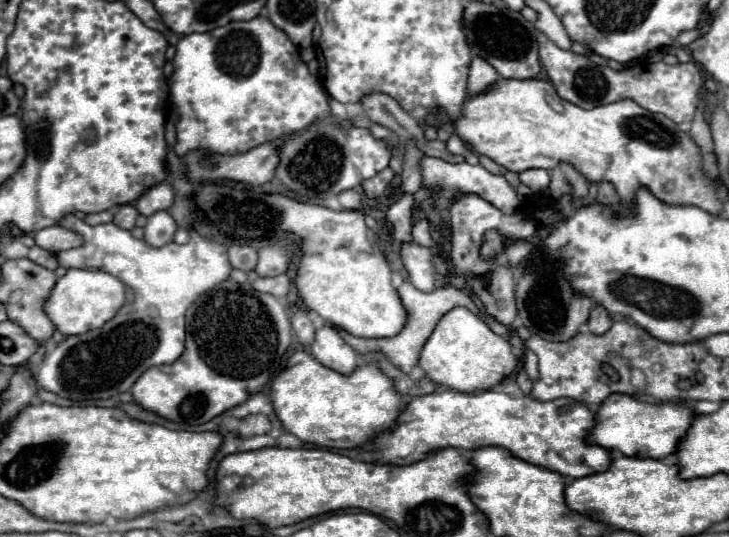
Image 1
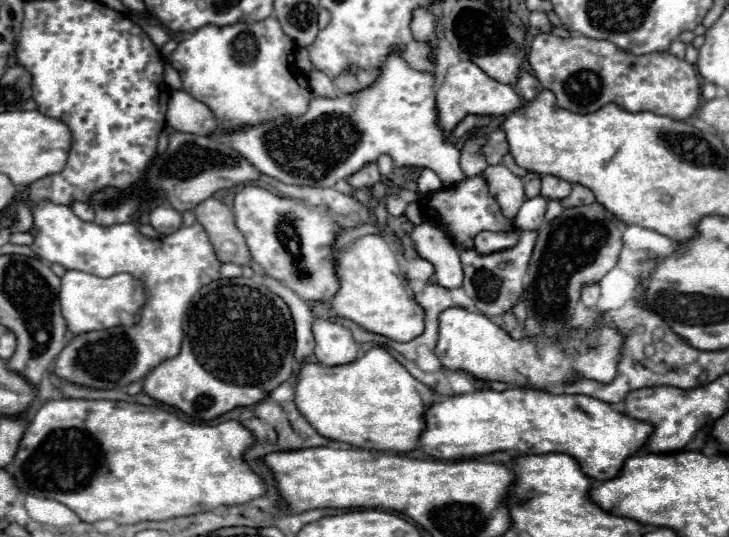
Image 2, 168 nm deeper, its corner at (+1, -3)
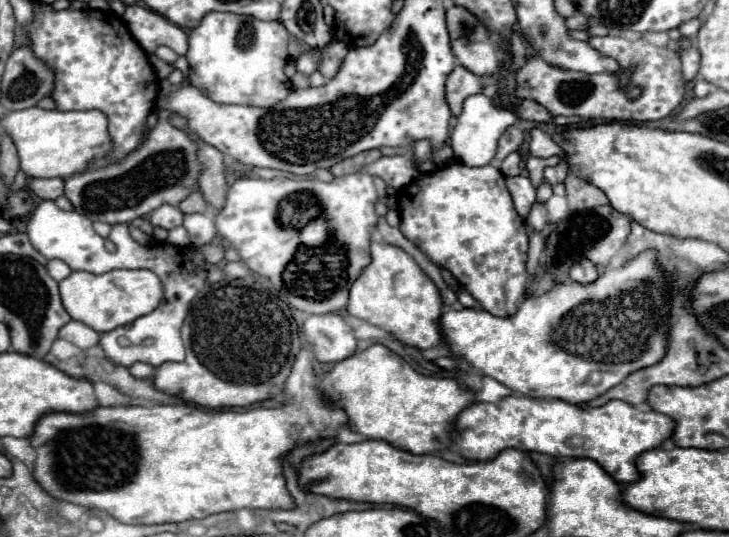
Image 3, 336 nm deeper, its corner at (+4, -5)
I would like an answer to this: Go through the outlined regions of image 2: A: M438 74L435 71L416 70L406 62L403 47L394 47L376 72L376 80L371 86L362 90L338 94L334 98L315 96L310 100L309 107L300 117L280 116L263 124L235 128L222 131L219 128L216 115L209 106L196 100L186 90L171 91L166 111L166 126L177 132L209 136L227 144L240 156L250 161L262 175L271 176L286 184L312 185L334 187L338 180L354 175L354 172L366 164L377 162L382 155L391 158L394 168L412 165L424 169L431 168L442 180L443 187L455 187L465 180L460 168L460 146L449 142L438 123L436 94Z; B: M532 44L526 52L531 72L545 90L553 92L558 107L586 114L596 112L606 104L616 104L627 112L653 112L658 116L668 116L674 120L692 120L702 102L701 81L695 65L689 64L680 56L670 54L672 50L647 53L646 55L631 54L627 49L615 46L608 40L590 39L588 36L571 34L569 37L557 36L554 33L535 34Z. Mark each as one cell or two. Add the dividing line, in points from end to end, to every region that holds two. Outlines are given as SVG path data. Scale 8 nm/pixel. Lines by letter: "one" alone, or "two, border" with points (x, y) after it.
A: one
B: one

